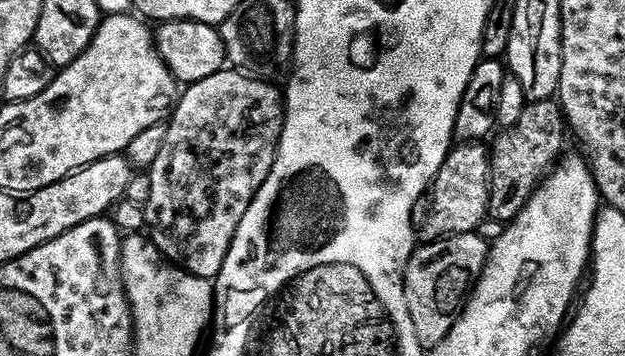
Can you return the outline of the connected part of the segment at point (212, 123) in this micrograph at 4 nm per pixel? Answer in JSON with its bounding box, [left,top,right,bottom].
[142,69,284,281]

